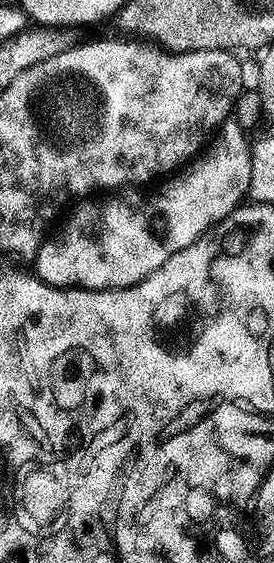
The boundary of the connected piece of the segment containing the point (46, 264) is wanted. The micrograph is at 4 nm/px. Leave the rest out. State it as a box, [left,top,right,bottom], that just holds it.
[33,119,252,289]

